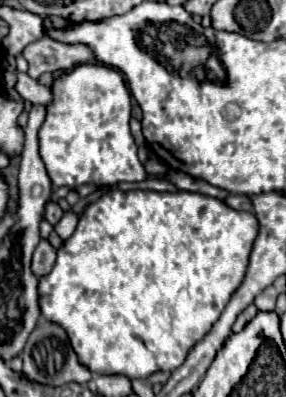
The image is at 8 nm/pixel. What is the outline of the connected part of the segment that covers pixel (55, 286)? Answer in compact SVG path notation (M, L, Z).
M112 190L84 210L84 214L80 216L76 232L58 248L58 258L56 258L52 272L48 276L40 278L40 286L38 286L40 310L48 320L58 322L62 328L66 328L66 332L70 336L70 344L76 350L80 362L96 374L124 374L128 378L146 378L158 370L172 372L174 368L178 368L186 360L188 350L200 338L204 338L204 334L220 318L226 302L232 296L232 292L244 280L244 274L248 268L248 256L250 256L252 244L256 240L256 234L258 234L258 220L252 212L234 210L226 202L212 198L212 196L204 196L198 192L186 192L186 190L178 190L178 192L154 192L154 190L122 192L122 190Z

